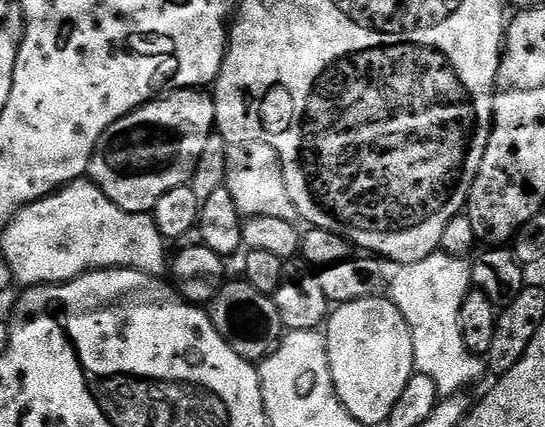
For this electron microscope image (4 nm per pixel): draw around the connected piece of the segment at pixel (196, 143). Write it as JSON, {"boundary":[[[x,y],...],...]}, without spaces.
{"boundary":[[[207,90],[173,91],[157,97],[136,111],[131,111],[126,117],[114,121],[114,125],[102,133],[88,162],[87,178],[96,184],[96,188],[109,201],[118,205],[118,209],[135,215],[149,214],[156,208],[158,201],[170,193],[170,189],[183,187],[191,180],[198,165],[198,157],[202,157],[202,149],[206,149],[206,141],[214,134],[215,126],[216,100]]]}

